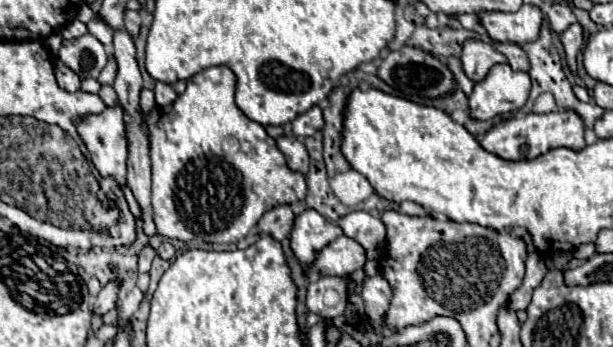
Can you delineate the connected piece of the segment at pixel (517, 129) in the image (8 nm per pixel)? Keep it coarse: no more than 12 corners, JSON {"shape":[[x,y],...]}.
{"shape":[[575,110],[525,114],[481,140],[505,160],[531,160],[557,146],[581,150]]}

